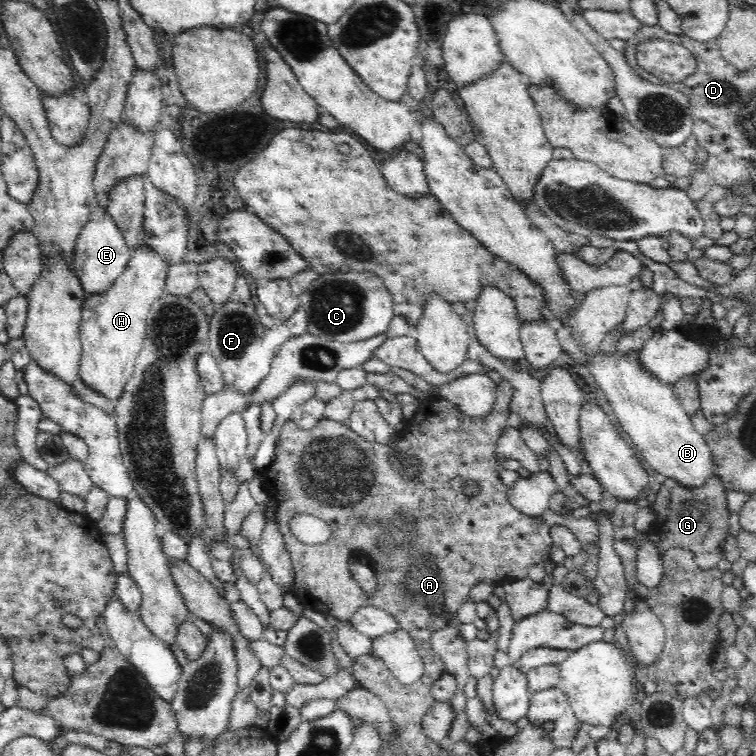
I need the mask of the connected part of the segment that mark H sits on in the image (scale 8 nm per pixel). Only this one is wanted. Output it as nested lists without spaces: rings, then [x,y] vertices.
[[[142,242],[132,250],[126,270],[108,290],[94,292],[85,298],[79,333],[83,350],[79,377],[110,400],[118,400],[132,378],[136,359],[146,338],[152,303],[166,294],[167,272],[171,265],[170,261],[156,255],[150,245]]]

